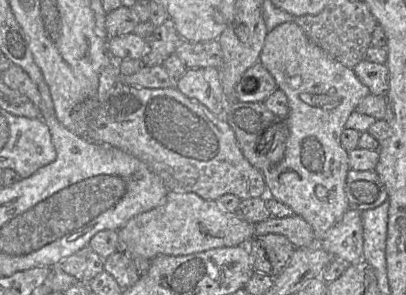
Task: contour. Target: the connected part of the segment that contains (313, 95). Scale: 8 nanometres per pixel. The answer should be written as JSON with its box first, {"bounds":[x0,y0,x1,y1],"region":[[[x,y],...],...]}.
{"bounds":[259,21,370,244],"region":[[[295,21],[281,23],[268,31],[259,62],[273,76],[278,89],[286,94],[289,105],[289,113],[283,119],[287,130],[284,157],[275,166],[262,173],[267,186],[267,195],[289,206],[295,215],[306,220],[313,228],[316,244],[316,241],[323,239],[326,232],[350,209],[345,183],[351,168],[348,152],[341,144],[341,134],[346,128],[350,114],[370,91],[358,79],[353,69],[346,67],[313,43]]]}

